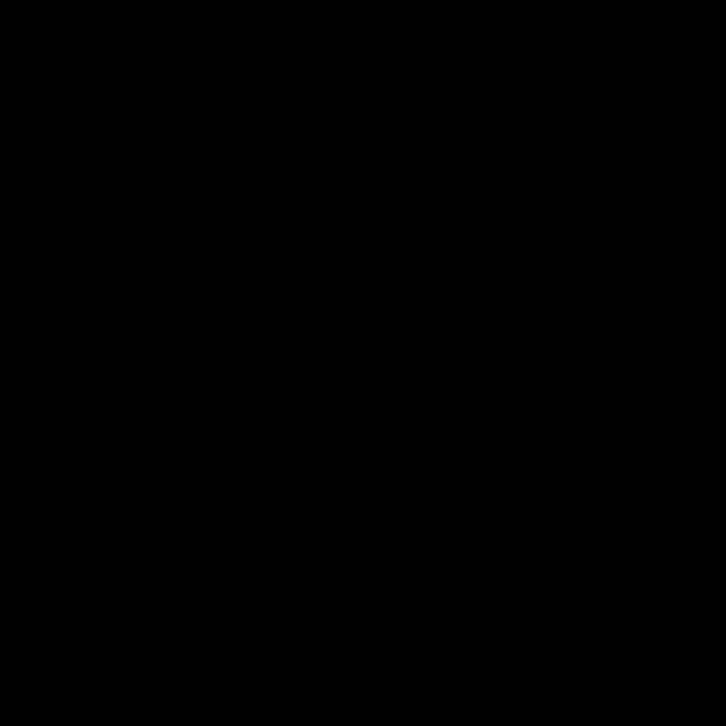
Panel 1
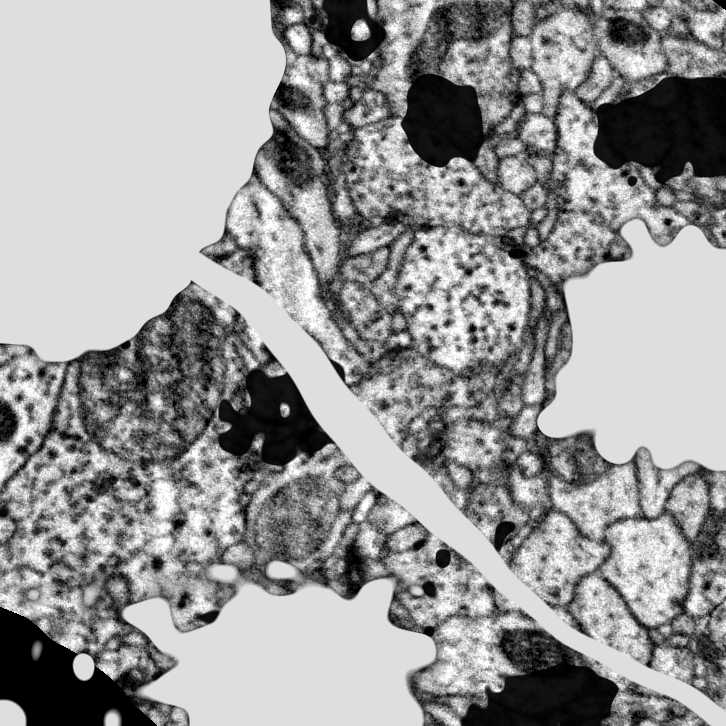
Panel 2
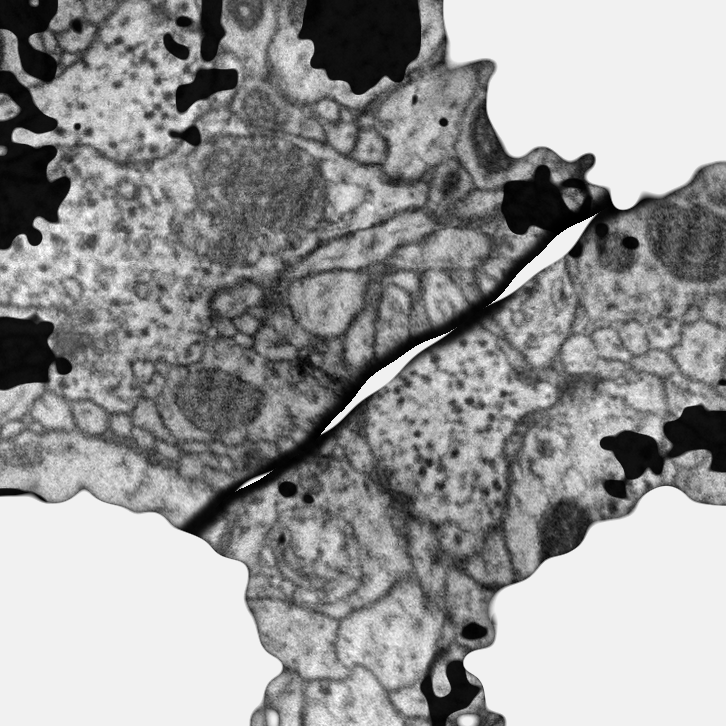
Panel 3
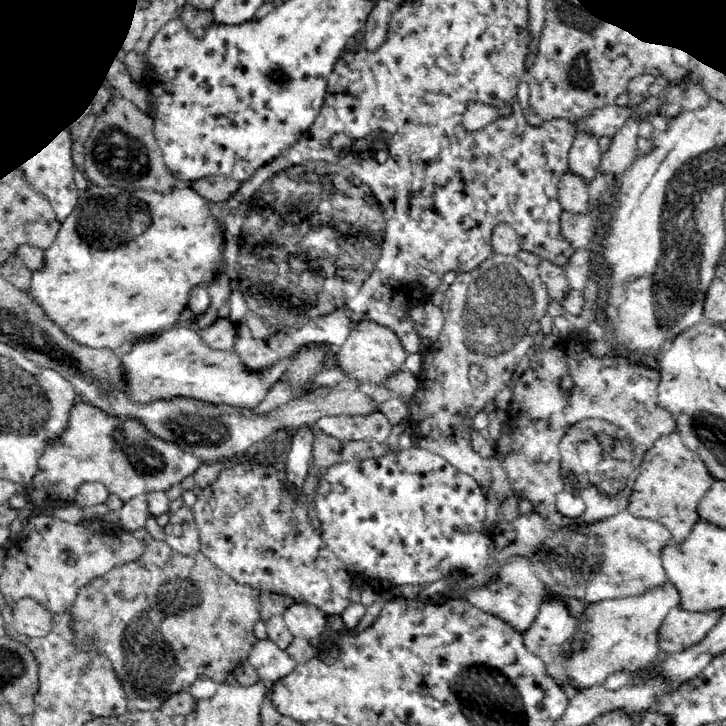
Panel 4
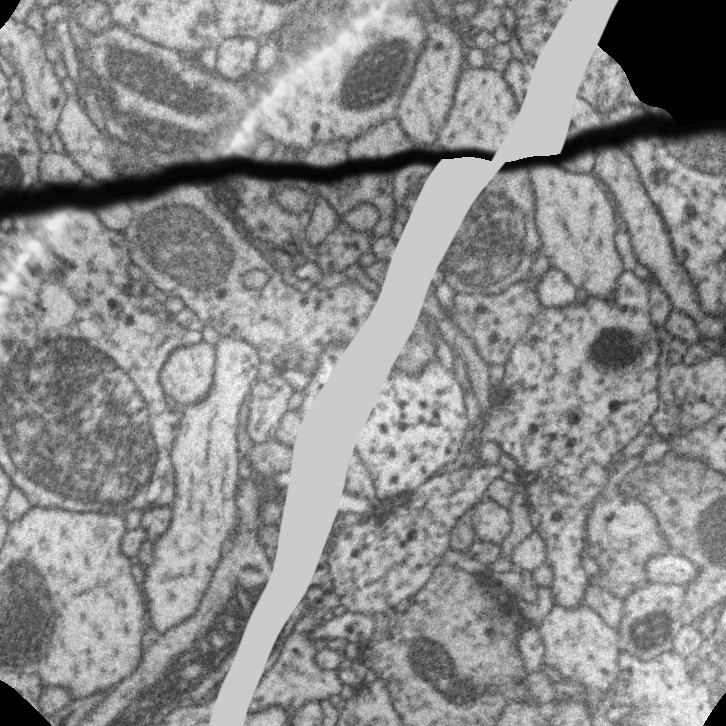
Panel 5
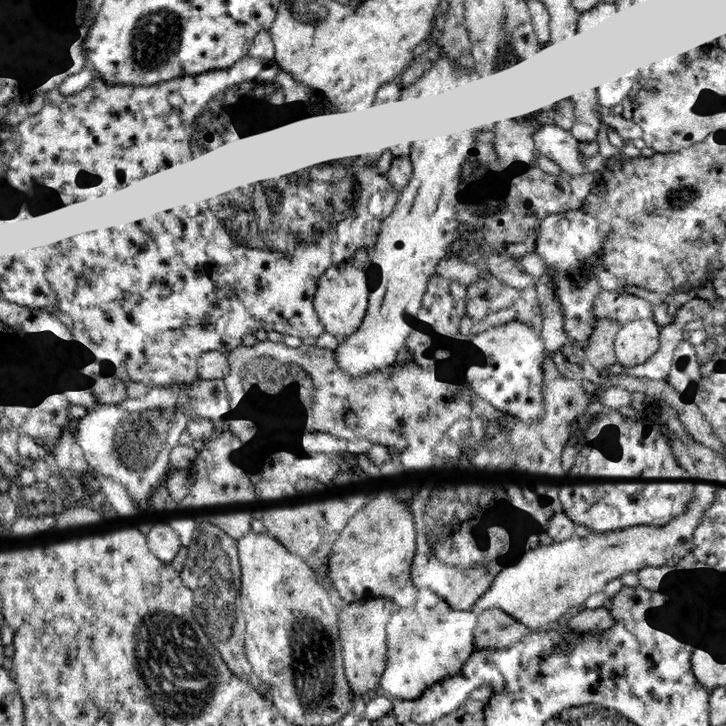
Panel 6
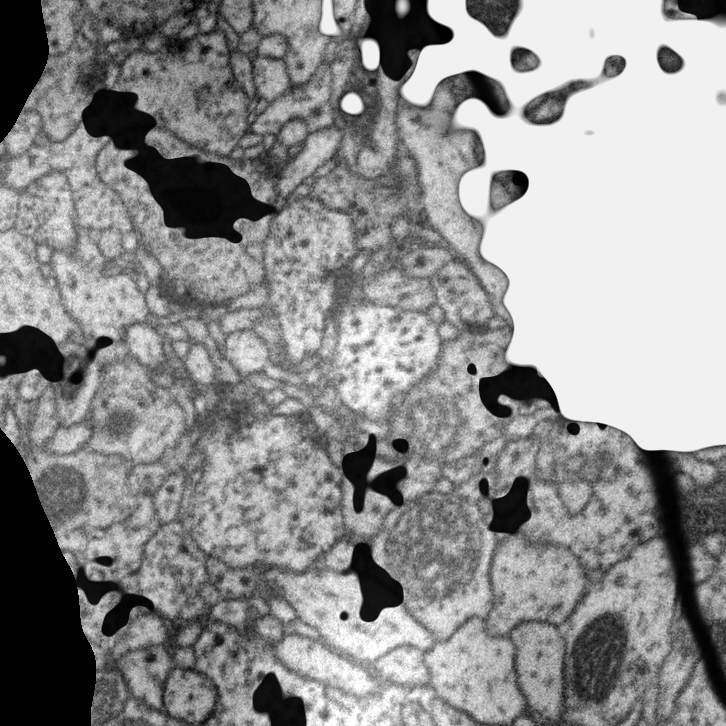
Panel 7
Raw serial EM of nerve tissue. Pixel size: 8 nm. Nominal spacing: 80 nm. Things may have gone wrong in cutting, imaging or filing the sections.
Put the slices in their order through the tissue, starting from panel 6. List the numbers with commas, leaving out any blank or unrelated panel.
6, 7, 5, 2, 4, 3

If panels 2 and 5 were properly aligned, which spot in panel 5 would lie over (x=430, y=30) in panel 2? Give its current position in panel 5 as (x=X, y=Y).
(x=447, y=689)

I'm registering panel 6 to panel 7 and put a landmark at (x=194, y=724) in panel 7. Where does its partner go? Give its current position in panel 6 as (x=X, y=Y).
(x=710, y=693)

